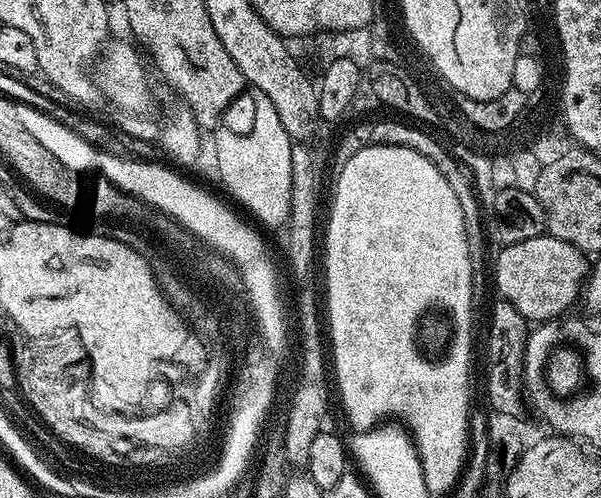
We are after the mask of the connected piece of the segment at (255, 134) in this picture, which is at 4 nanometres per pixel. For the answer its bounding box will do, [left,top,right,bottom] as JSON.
[214,94,293,225]

